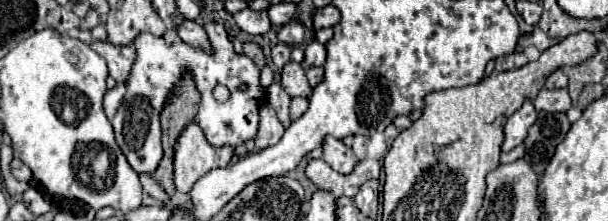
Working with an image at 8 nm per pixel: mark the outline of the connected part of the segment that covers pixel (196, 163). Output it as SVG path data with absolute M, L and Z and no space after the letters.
M191 123L179 137L175 149L175 187L177 191L189 195L195 181L209 173L211 169L227 167L233 157L233 147L215 149L203 137L197 123Z

